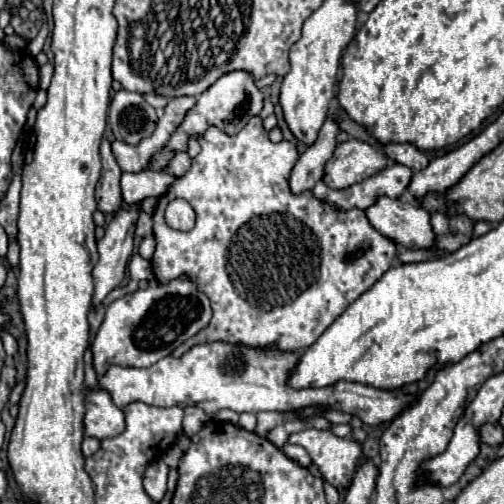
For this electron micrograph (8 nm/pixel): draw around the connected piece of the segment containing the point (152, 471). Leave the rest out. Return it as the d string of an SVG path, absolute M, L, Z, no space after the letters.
M154 459L146 473L144 473L144 489L146 493L158 503L166 493L166 481L168 481L168 465L162 459Z

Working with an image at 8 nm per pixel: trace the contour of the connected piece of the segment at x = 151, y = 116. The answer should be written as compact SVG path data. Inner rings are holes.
M122 89L112 97L108 121L118 141L138 143L154 131L158 117L156 109L148 105L140 93Z

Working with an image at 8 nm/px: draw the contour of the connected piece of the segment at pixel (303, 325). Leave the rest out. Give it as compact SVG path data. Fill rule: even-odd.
M252 117L252 121L234 137L210 127L200 137L200 145L202 151L192 159L190 171L176 179L154 213L156 253L152 257L152 269L156 279L168 283L186 273L198 283L198 289L210 297L214 311L210 325L182 343L172 355L180 357L194 345L210 341L226 341L250 349L274 347L278 351L302 351L302 347L310 347L352 301L368 291L384 271L394 265L396 245L382 237L366 221L366 213L360 209L338 211L334 205L320 203L312 191L292 195L288 189L288 175L298 161L298 151L288 141L272 143L260 117ZM176 197L186 199L196 211L196 225L190 231L176 231L164 221L166 201ZM362 245L368 251L348 263L348 253Z

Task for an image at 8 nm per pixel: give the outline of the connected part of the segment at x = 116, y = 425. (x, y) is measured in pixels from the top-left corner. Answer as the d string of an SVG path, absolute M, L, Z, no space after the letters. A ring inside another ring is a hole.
M90 391L86 395L86 413L84 413L84 435L96 439L110 439L124 431L124 415L118 409L106 391Z

